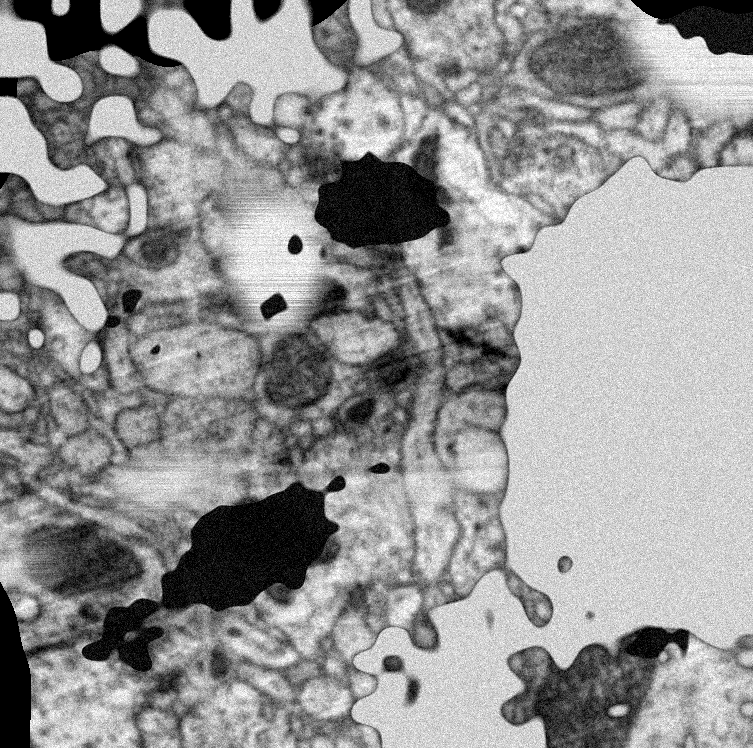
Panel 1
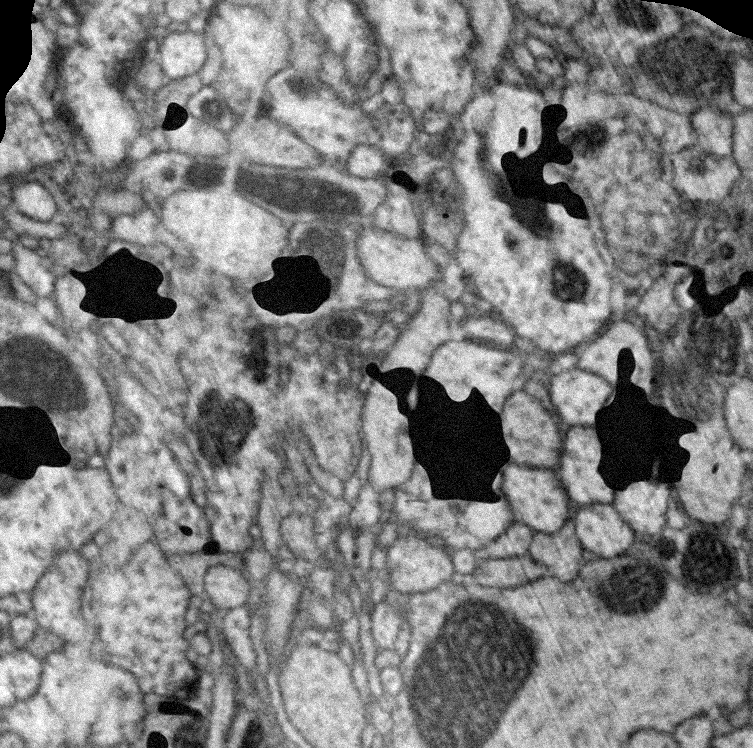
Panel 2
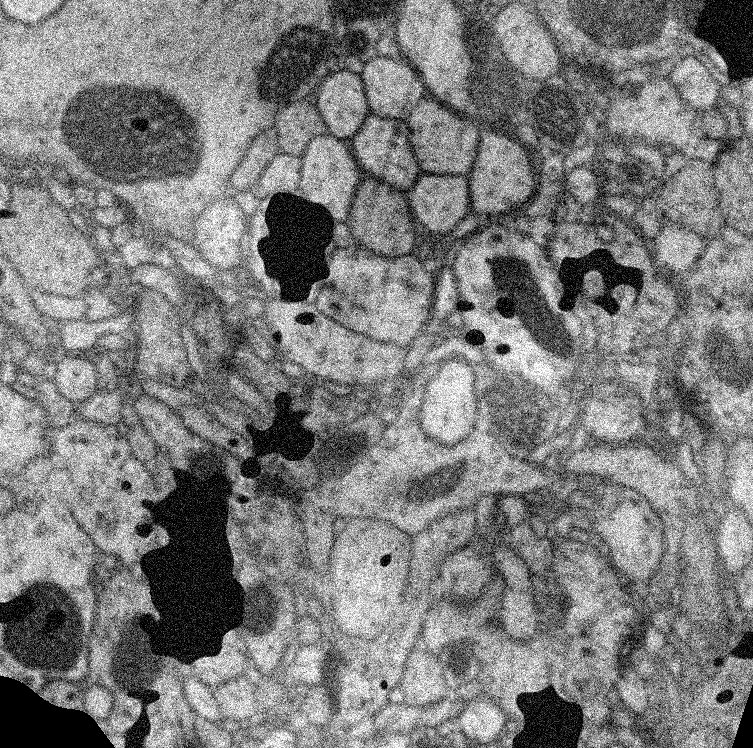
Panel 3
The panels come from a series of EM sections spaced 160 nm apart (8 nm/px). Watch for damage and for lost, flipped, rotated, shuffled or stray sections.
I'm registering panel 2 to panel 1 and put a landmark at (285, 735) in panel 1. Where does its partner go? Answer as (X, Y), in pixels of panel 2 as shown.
(177, 608)

